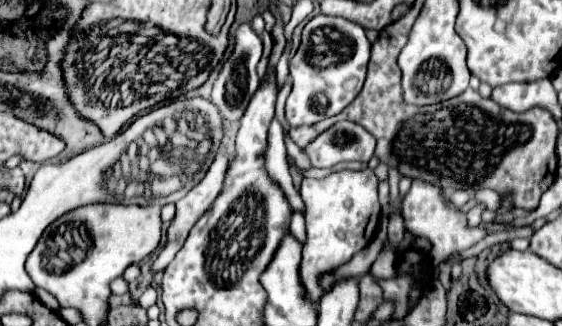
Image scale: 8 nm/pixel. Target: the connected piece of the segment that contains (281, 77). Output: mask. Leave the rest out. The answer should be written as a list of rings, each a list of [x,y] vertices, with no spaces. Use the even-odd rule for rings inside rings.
[[[292,41],[286,43],[282,56],[276,67],[276,79],[278,85],[278,92],[282,88],[283,84],[286,81],[287,76],[289,75],[289,61],[290,61],[290,51],[292,48]]]

